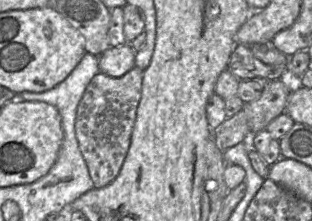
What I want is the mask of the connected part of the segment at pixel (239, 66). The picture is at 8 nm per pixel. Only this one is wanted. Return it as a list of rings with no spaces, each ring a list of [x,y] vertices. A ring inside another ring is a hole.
[[[238,44],[232,50],[227,69],[238,80],[254,78],[279,80],[284,78],[285,74],[283,67],[268,65],[255,58],[250,45],[245,44]]]

